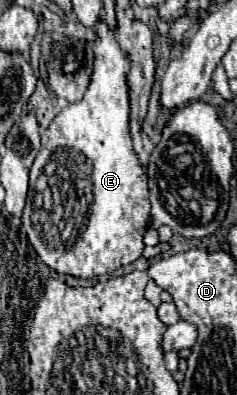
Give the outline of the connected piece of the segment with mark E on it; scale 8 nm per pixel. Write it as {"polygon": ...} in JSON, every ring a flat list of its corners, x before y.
{"polygon":[[102,20,96,24,96,32,96,60,90,86,80,102,66,106,42,132,42,148,30,168,30,190,26,208,22,212,22,226,38,258,58,274,86,280,96,280,136,262,144,250,142,236,150,218,146,170,140,166,132,150,132,138,128,130,130,108,126,72,130,68,130,60,120,50,114,38,114,30,110,30]]}

